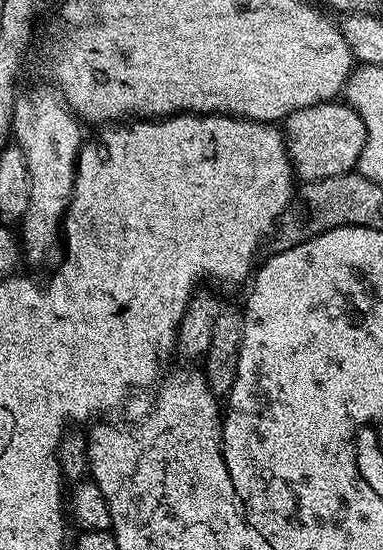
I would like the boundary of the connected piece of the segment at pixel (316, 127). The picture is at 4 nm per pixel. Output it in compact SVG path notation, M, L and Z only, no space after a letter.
M337 100L321 101L318 105L298 109L285 118L284 136L297 180L305 183L351 172L364 151L366 128L364 119L360 119L358 112L349 105Z

